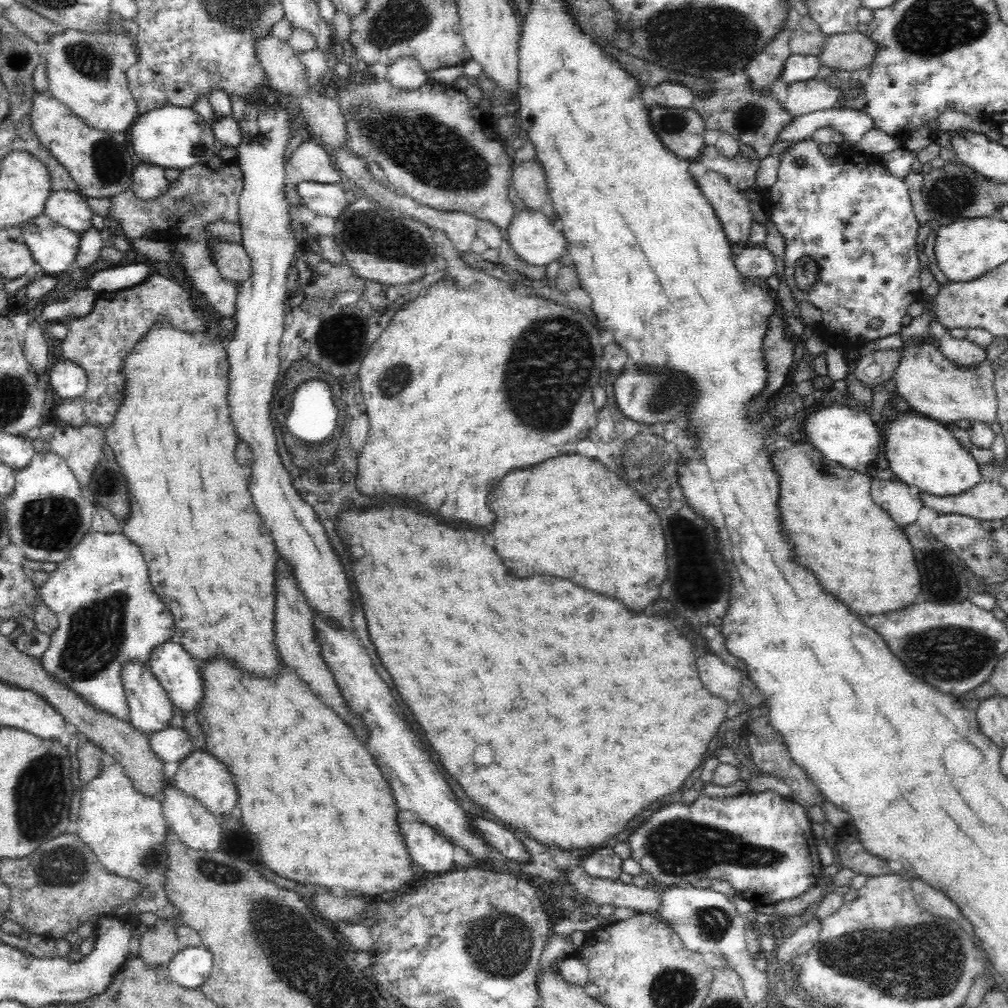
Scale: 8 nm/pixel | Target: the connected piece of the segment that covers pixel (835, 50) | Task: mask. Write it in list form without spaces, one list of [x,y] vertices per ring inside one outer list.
[[[836,33],[826,38],[826,49],[819,55],[823,66],[836,71],[856,72],[875,64],[877,47],[865,33]]]

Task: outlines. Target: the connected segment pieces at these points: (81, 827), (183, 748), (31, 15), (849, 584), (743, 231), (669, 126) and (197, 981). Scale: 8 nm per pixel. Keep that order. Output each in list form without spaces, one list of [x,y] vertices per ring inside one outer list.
[[[107,761],[102,766],[101,773],[94,780],[84,784],[80,791],[80,807],[77,818],[77,835],[80,840],[96,856],[102,867],[108,872],[117,874],[126,879],[133,879],[142,889],[140,896],[132,898],[122,906],[114,907],[110,917],[129,923],[132,927],[140,923],[142,912],[154,913],[159,920],[178,921],[179,911],[166,899],[164,884],[166,884],[166,853],[163,847],[167,826],[162,812],[162,803],[159,799],[144,796],[134,788],[132,781],[126,776],[123,766],[117,761]]]
[[[168,727],[148,735],[150,747],[164,763],[166,775],[173,777],[181,760],[194,748],[190,735],[182,727]]]
[[[16,1],[9,7],[4,8],[4,15],[16,25],[16,28],[26,33],[37,43],[48,44],[54,35],[65,31],[62,25],[54,23],[53,20]]]
[[[797,441],[790,448],[778,450],[774,456],[774,466],[778,468],[782,480],[782,520],[786,524],[786,532],[796,544],[800,562],[812,568],[828,592],[838,596],[858,614],[868,616],[902,611],[920,599],[922,582],[914,549],[904,528],[873,501],[872,474],[845,468],[838,462],[825,458],[818,448],[805,441]]]
[[[706,171],[695,180],[702,194],[714,207],[728,240],[741,243],[743,249],[754,246],[750,243],[752,212],[742,192],[728,183],[725,176],[714,171]]]
[[[650,106],[650,123],[667,149],[687,161],[700,158],[706,125],[700,113],[694,109],[662,108]]]
[[[203,946],[183,949],[166,966],[170,978],[188,990],[194,990],[210,978],[213,956]]]

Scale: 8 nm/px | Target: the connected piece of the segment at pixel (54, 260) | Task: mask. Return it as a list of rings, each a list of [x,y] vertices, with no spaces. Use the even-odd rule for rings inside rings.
[[[42,214],[27,220],[21,225],[22,235],[20,239],[30,247],[30,252],[36,264],[39,264],[45,274],[56,274],[56,272],[69,272],[75,268],[75,260],[80,248],[81,236],[72,232],[60,223],[54,222],[48,215]]]

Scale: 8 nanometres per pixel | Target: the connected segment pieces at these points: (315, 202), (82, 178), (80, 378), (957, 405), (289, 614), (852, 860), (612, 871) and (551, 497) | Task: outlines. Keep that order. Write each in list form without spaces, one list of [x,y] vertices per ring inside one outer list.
[[[300,182],[297,185],[297,192],[303,204],[312,210],[316,217],[330,216],[336,219],[348,206],[344,183]]]
[[[37,91],[32,98],[32,130],[40,143],[48,148],[54,158],[66,169],[81,189],[80,195],[92,198],[110,198],[130,191],[132,174],[137,167],[131,147],[116,143],[110,134],[88,128],[65,104],[49,91]]]
[[[61,359],[51,364],[46,375],[50,377],[53,391],[62,400],[83,397],[87,390],[86,370],[71,360]]]
[[[929,344],[903,345],[900,351],[902,360],[892,379],[898,383],[898,391],[910,405],[911,411],[942,424],[954,425],[967,421],[990,425],[997,422],[999,401],[994,389],[995,362],[986,358],[976,367],[960,367]]]
[[[281,558],[278,562],[278,568],[276,568],[276,574],[278,574],[276,576],[276,580],[278,580],[278,604],[276,604],[278,634],[276,634],[276,640],[278,640],[278,648],[282,652],[284,664],[304,680],[304,684],[314,692],[314,696],[317,696],[330,710],[336,713],[336,716],[351,730],[354,738],[362,746],[368,747],[370,727],[366,727],[364,717],[358,715],[348,704],[348,699],[342,695],[342,689],[338,687],[334,672],[325,662],[321,644],[317,641],[313,613],[295,585],[291,568]]]
[[[852,823],[839,828],[834,851],[841,867],[851,869],[856,874],[874,877],[891,872],[888,860],[874,856],[864,849],[858,829]]]
[[[598,848],[581,858],[579,864],[594,879],[611,879],[616,881],[623,873],[623,859],[609,849]]]
[[[558,456],[538,464],[536,470],[522,474],[510,472],[502,478],[500,488],[488,496],[488,506],[496,514],[494,538],[496,552],[514,576],[530,578],[532,572],[572,580],[592,592],[606,594],[628,610],[644,610],[658,598],[660,584],[666,580],[666,542],[662,540],[660,522],[640,494],[626,486],[618,474],[606,470],[604,464],[584,456]]]

